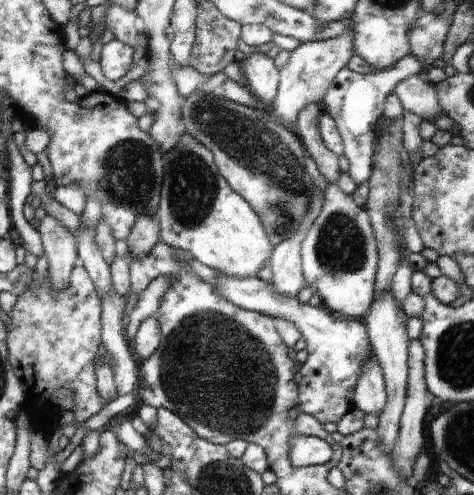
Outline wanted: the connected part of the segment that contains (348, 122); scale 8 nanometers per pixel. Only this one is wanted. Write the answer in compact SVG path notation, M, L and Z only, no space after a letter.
M405 54L393 68L384 71L361 74L353 72L349 67L343 67L325 91L320 104L334 118L342 138L344 155L349 161L348 173L357 181L358 186L367 181L373 172L375 132L383 121L387 97L394 92L401 80L420 74L425 69L423 64L415 55Z

